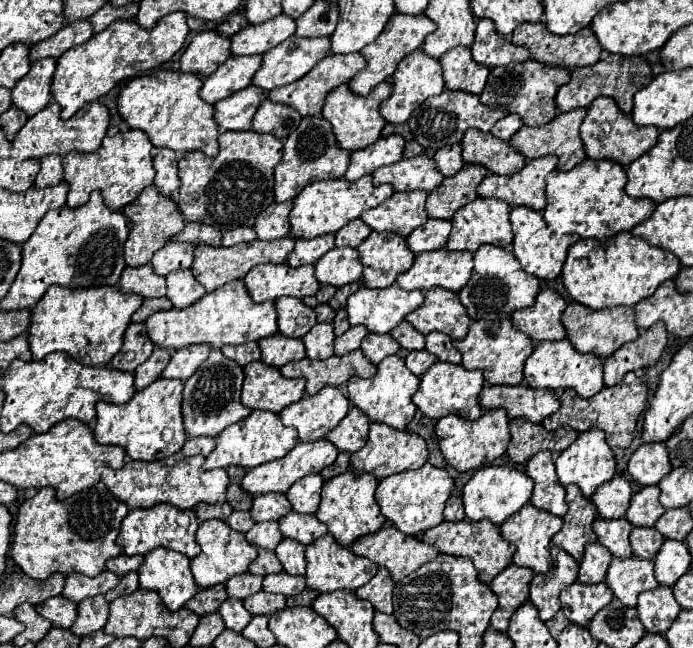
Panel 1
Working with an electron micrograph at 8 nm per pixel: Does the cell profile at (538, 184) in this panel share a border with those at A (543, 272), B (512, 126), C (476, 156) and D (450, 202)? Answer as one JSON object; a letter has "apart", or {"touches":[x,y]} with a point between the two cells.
{"A":{"touches":[528,207]},"B":"apart","C":{"touches":[508,174]},"D":{"touches":[479,183]}}

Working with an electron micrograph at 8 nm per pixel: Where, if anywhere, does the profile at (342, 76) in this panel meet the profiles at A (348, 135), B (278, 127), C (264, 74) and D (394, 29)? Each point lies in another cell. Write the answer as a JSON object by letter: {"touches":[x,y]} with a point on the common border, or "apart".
{"A":{"touches":[327,95]},"B":{"touches":[286,104]},"C":{"touches":[298,78]},"D":{"touches":[361,69]}}

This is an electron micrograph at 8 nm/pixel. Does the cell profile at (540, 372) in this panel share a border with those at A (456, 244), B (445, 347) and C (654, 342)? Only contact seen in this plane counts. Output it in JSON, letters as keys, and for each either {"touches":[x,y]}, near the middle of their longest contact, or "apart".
{"A":"apart","B":"apart","C":{"touches":[602,373]}}

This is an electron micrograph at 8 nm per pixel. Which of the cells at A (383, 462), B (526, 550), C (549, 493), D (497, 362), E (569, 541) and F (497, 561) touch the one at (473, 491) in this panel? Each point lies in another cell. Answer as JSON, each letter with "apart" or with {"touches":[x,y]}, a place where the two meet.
{"A":"apart","B":{"touches":[515,513]},"C":{"touches":[533,484]},"D":"apart","E":"apart","F":{"touches":[482,520]}}

